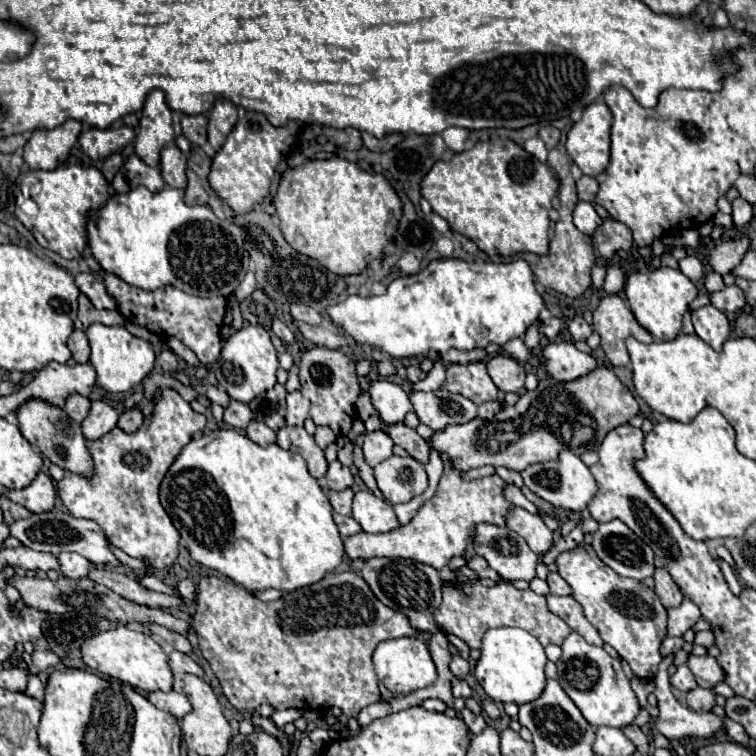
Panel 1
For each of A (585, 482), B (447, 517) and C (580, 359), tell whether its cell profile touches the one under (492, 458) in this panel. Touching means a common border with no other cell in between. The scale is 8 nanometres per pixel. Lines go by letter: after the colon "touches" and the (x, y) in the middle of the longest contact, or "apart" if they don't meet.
A: touches (554, 459)
B: touches (450, 461)
C: touches (570, 379)

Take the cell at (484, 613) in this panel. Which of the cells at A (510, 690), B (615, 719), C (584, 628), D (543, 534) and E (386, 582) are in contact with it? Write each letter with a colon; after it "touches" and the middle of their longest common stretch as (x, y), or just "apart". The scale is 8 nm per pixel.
A: touches (513, 626)
B: touches (565, 638)
C: touches (557, 615)
D: apart
E: touches (439, 605)

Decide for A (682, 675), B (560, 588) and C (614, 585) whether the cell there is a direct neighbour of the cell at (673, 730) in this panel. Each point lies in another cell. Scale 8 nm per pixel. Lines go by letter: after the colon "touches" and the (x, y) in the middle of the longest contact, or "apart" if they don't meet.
A: touches (672, 685)
B: apart
C: touches (658, 668)

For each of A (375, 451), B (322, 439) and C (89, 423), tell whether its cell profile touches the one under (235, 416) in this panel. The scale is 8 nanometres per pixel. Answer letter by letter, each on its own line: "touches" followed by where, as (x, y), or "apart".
A: apart
B: apart
C: apart

